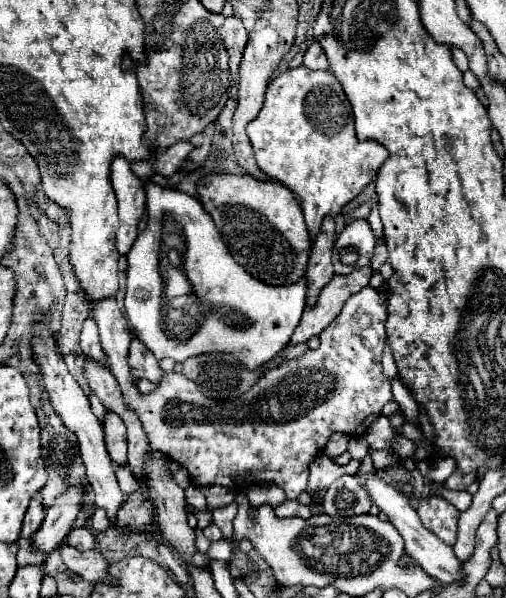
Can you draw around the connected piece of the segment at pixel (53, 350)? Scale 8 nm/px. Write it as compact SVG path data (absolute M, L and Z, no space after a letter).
M31 323L31 333L33 333L33 337L31 337L33 361L41 369L41 383L43 383L43 389L47 391L47 395L49 395L49 403L53 405L55 413L61 417L63 425L77 435L81 459L83 459L85 469L87 469L87 479L89 479L91 487L95 489L95 505L97 507L103 507L107 511L109 521L115 523L117 511L119 511L123 499L127 499L127 497L121 493L121 489L117 485L117 479L115 479L115 473L113 473L113 461L109 459L109 455L105 451L103 425L93 415L91 407L89 407L89 401L87 401L87 395L83 393L83 389L79 387L79 383L71 377L71 373L67 371L67 365L63 361L63 355L59 351L59 345L51 337L49 329L43 323Z

